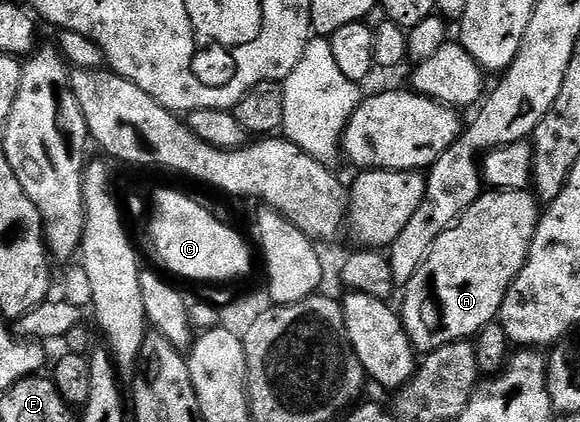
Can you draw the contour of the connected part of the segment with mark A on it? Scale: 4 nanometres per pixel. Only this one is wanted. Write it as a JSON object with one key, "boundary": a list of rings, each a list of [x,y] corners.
{"boundary":[[[488,189],[476,198],[474,205],[470,205],[459,215],[452,227],[446,229],[442,237],[438,237],[438,241],[434,241],[418,273],[414,273],[414,277],[403,284],[404,300],[398,306],[400,319],[417,352],[427,353],[436,351],[447,343],[471,340],[487,323],[499,316],[502,301],[530,253],[541,214],[541,204],[529,190]]]}

